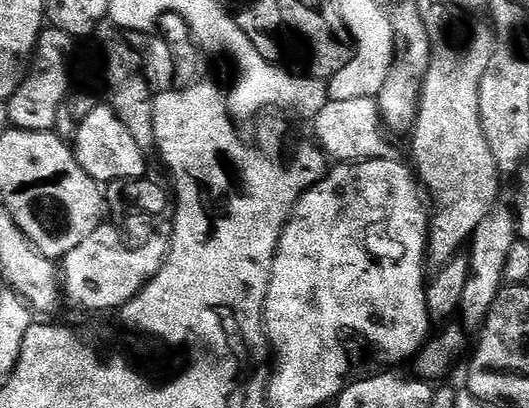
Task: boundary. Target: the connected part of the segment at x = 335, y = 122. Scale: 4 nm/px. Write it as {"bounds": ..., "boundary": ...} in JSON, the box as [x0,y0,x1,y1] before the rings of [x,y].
{"bounds":[313,98,399,163],"boundary":[[[375,98],[355,100],[329,100],[313,121],[320,149],[338,163],[359,163],[365,160],[396,160],[399,152],[387,140],[379,116],[378,101]]]}

